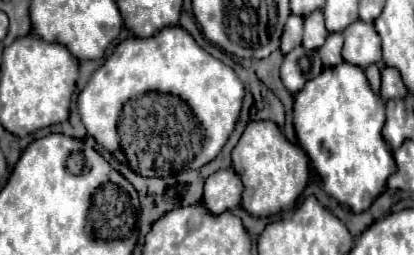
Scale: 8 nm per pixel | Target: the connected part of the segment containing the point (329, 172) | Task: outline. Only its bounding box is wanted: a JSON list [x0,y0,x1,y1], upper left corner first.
[294,62,396,214]

